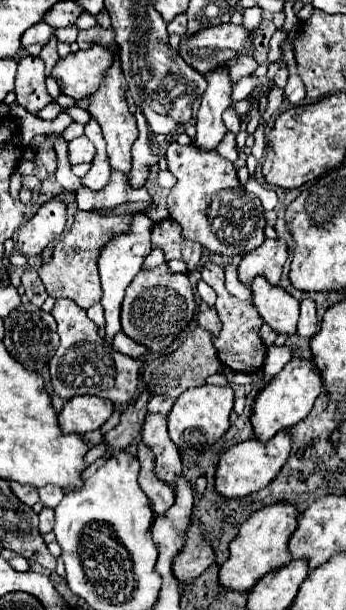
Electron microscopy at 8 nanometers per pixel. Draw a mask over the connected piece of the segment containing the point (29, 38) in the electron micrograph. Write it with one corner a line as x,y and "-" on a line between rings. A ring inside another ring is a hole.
40,21
40,23
32,25
32,29
28,29
28,31
24,33
24,39
22,39
22,47
34,45
34,43
36,43
36,45
46,45
46,43
50,41
52,33
54,33
54,29
52,29
48,23

